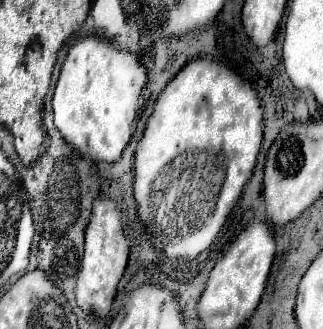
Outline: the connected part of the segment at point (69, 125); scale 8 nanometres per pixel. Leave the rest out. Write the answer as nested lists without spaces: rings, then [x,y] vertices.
[[[85,37],[79,39],[67,53],[63,63],[55,93],[53,93],[53,113],[55,113],[55,127],[63,135],[63,139],[75,147],[81,155],[89,157],[91,161],[115,163],[121,157],[121,151],[127,147],[131,135],[135,133],[137,121],[137,101],[147,85],[143,79],[143,67],[129,51],[117,49],[111,41],[99,37]]]

